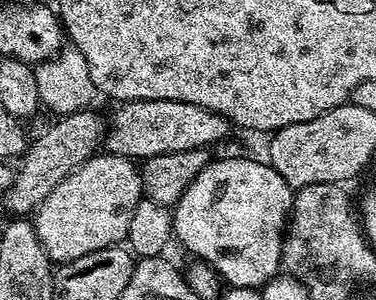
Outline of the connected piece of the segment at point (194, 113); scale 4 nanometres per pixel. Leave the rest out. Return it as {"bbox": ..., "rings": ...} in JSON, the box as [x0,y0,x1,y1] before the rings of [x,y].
{"bbox":[104,100,232,160],"rings":[[[136,100],[114,106],[114,123],[110,122],[105,131],[104,146],[109,153],[119,154],[131,160],[145,160],[164,152],[184,152],[213,147],[213,142],[222,142],[232,131],[232,123],[222,114],[200,108],[196,104],[176,100]]]}

